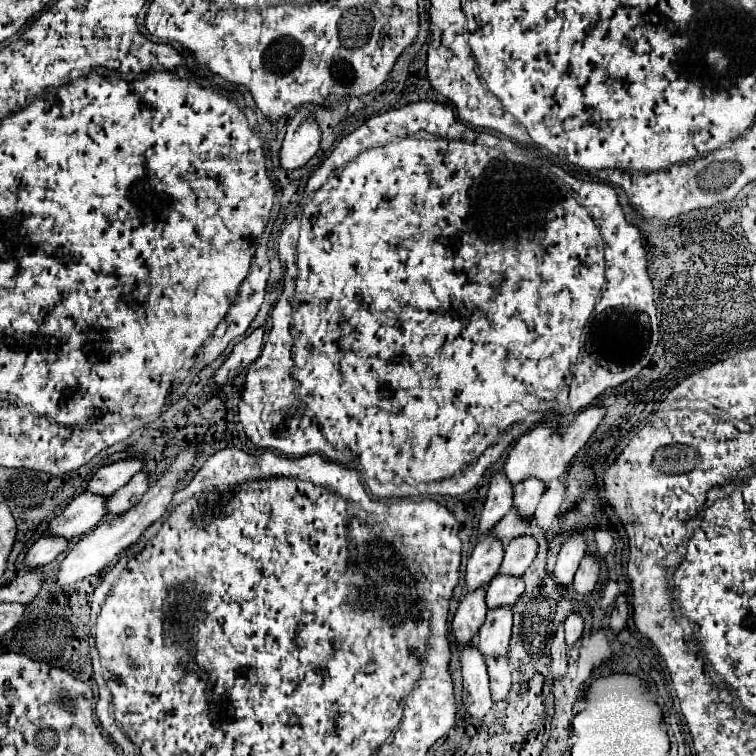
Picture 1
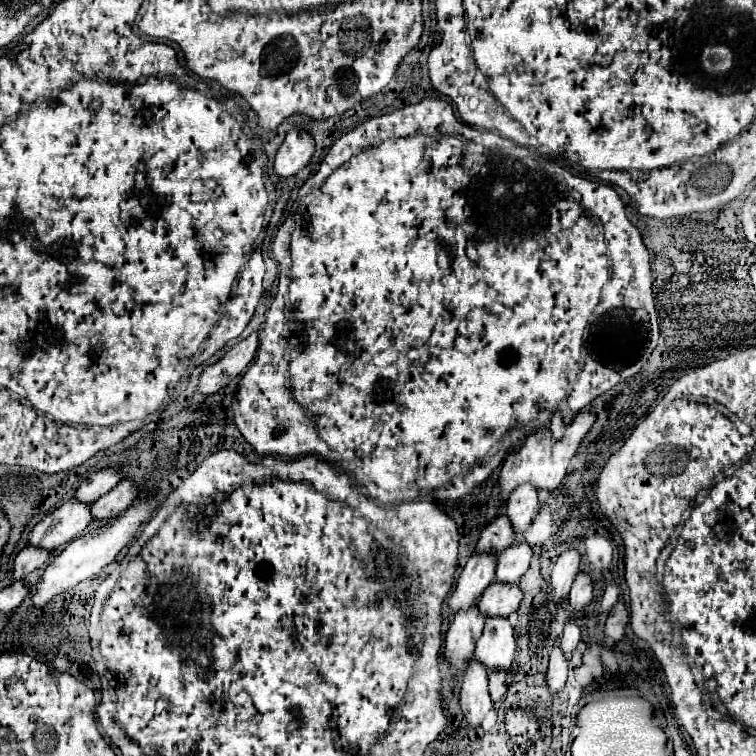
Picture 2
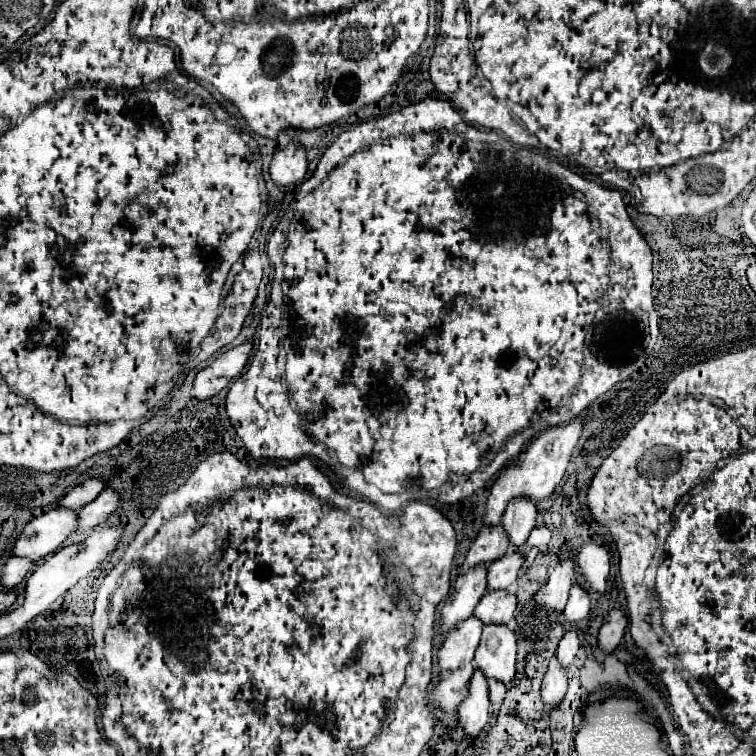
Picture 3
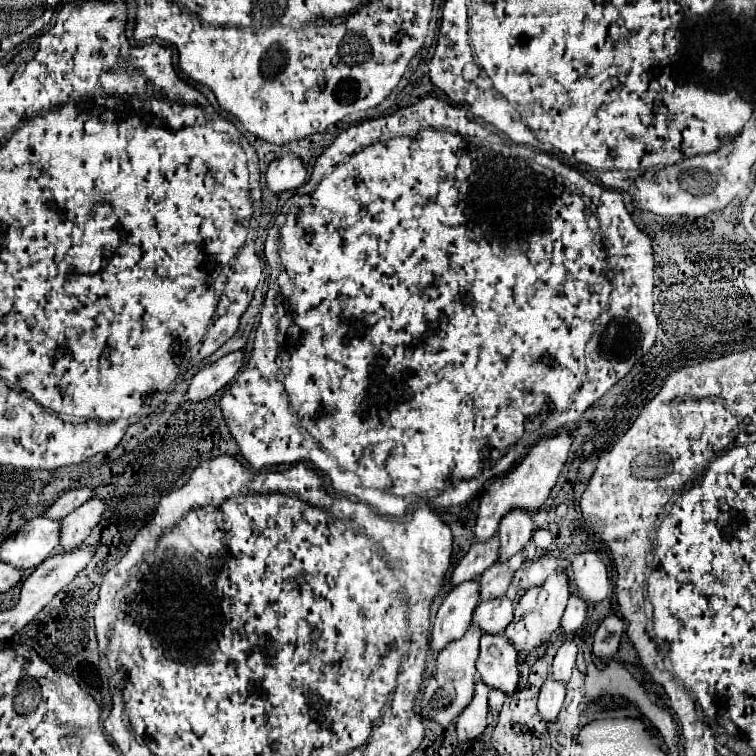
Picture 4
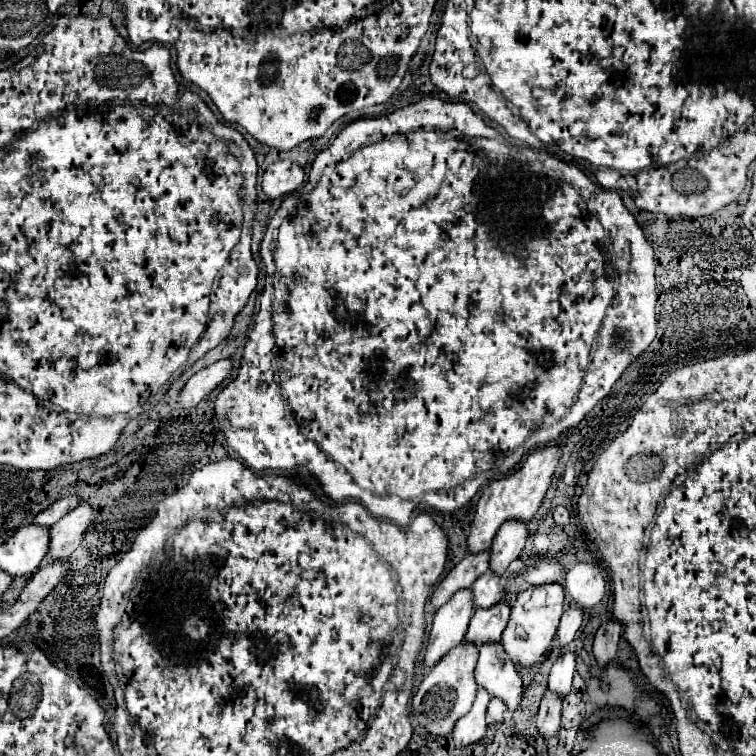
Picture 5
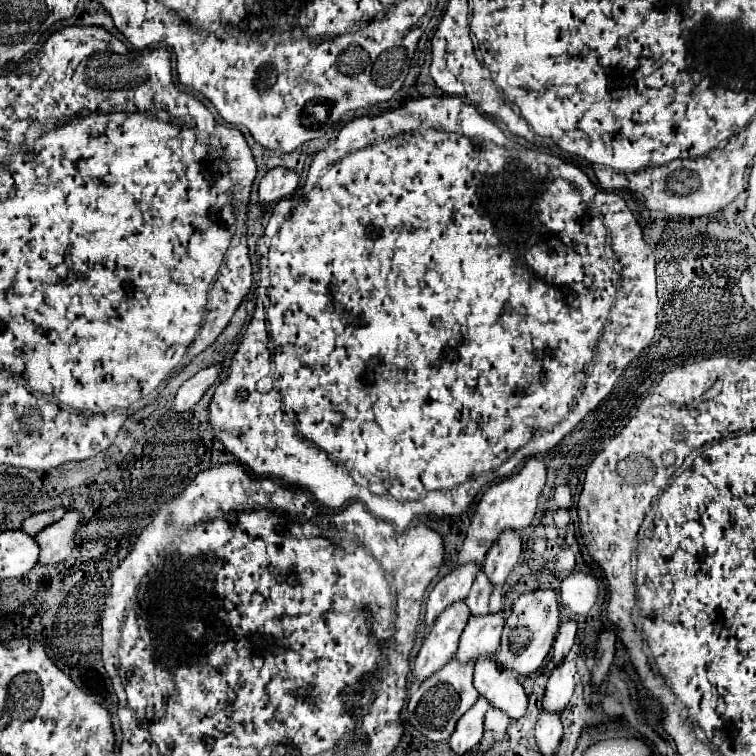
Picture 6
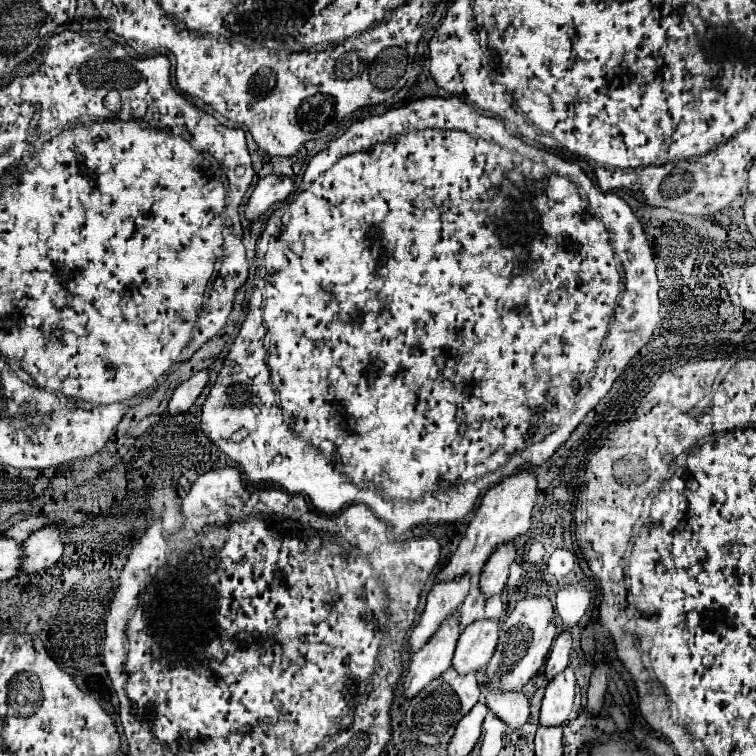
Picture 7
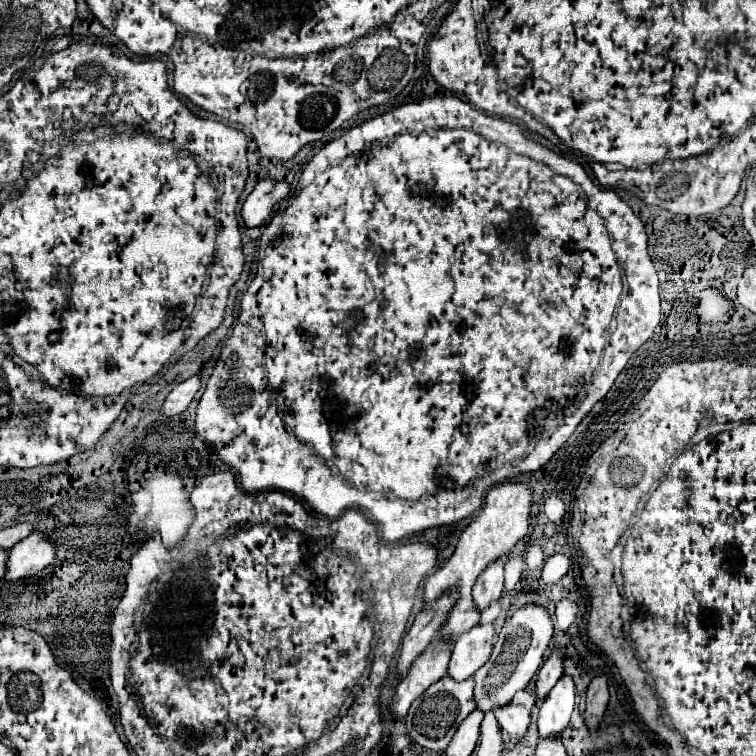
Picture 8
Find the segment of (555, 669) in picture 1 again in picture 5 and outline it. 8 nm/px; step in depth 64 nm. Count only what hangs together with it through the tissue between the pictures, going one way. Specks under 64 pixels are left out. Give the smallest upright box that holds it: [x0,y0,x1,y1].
[536,688,562,740]

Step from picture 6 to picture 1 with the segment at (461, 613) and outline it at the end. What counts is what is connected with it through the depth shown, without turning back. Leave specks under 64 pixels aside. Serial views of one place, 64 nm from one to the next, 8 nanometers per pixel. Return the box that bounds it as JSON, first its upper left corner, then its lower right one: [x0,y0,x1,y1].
[466,534,504,590]

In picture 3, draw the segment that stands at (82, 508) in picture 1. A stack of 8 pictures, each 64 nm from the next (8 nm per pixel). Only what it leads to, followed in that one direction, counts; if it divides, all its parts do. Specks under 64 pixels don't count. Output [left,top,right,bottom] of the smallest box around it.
[14,506,78,560]

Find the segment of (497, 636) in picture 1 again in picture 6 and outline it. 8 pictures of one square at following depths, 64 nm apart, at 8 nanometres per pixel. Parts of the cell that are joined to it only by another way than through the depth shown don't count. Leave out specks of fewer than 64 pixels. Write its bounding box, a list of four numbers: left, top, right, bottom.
[474,656,526,718]

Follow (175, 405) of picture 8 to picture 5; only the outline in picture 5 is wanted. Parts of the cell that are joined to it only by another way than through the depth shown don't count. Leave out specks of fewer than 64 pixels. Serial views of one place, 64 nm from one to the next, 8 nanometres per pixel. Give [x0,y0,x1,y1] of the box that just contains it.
[180,358,232,408]

